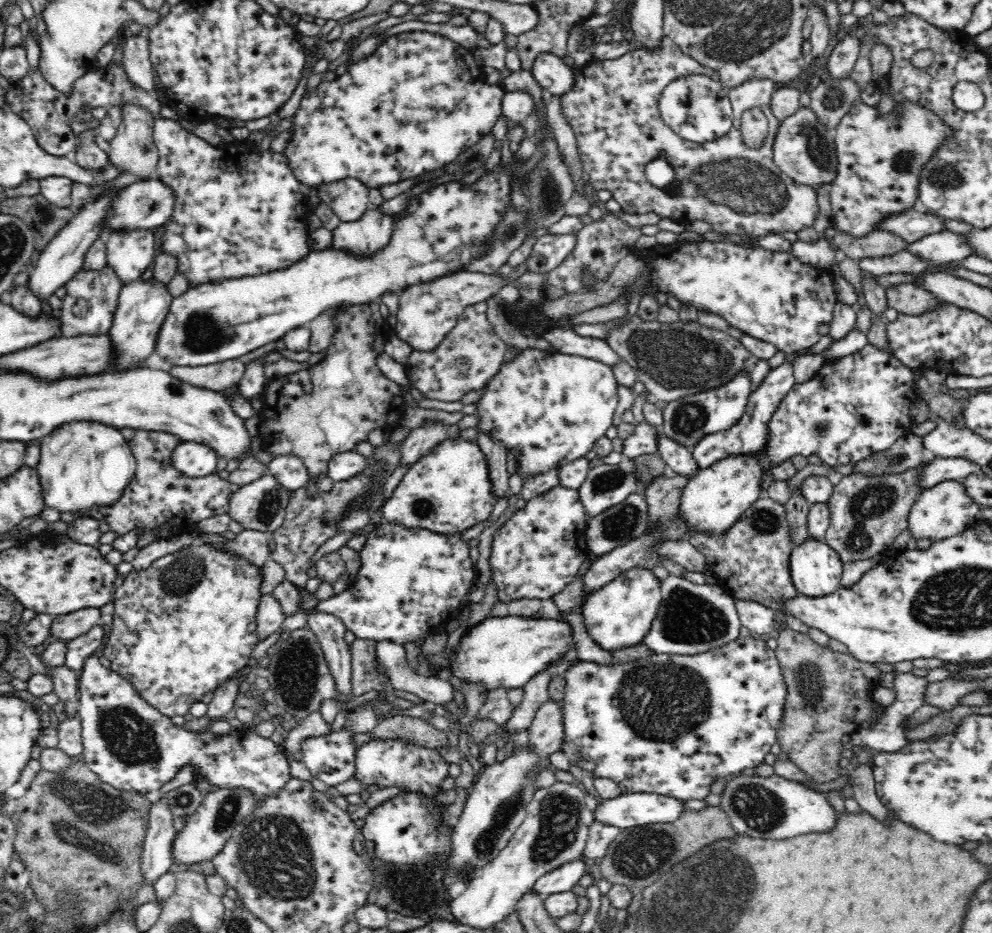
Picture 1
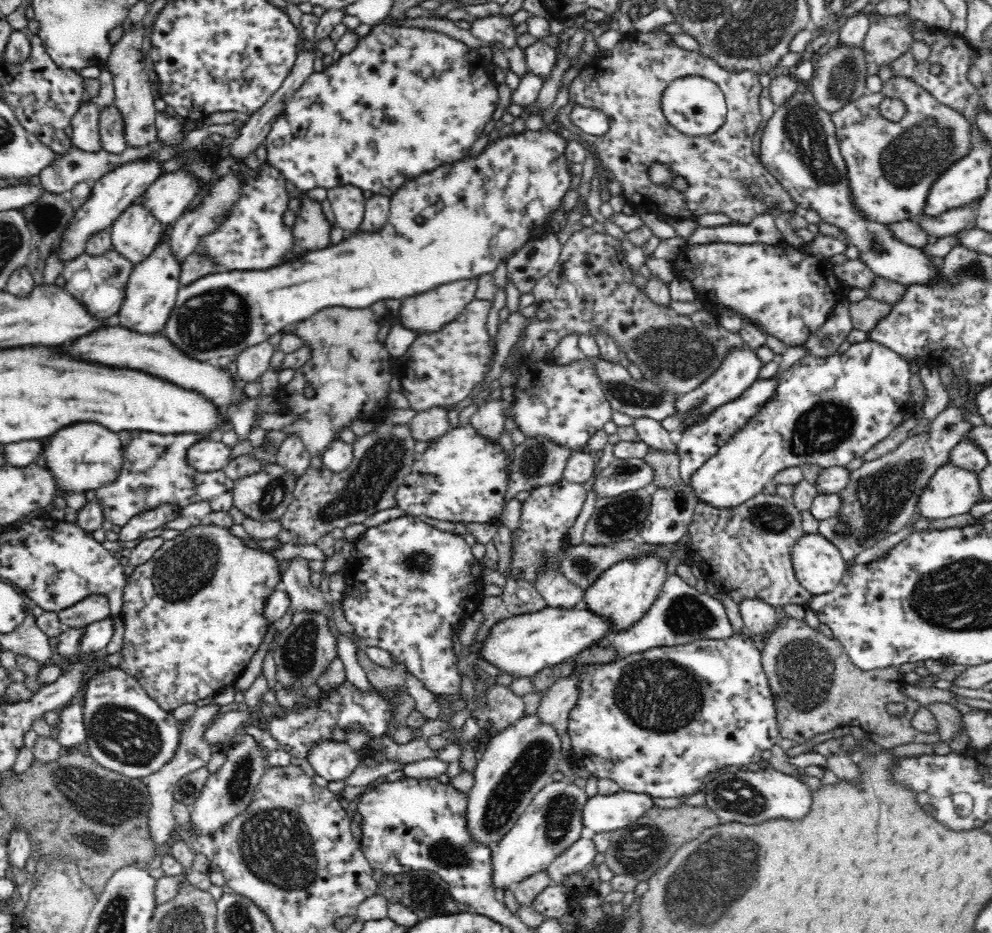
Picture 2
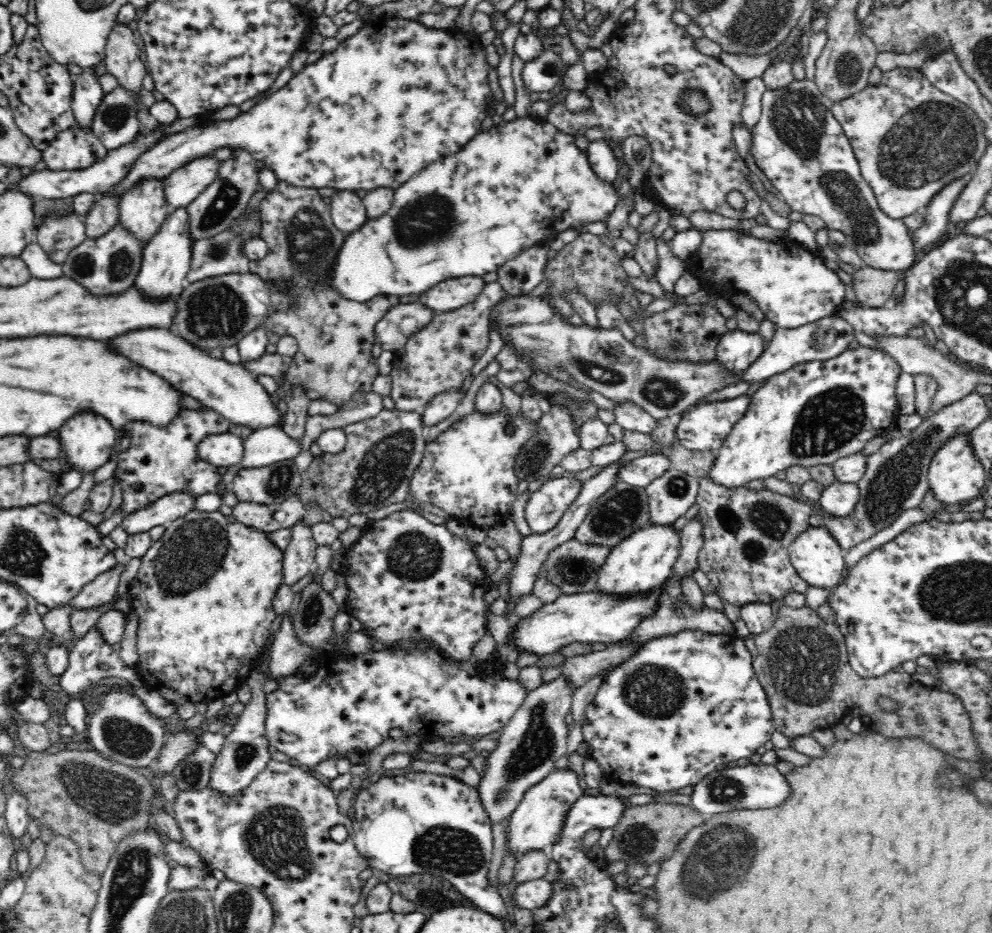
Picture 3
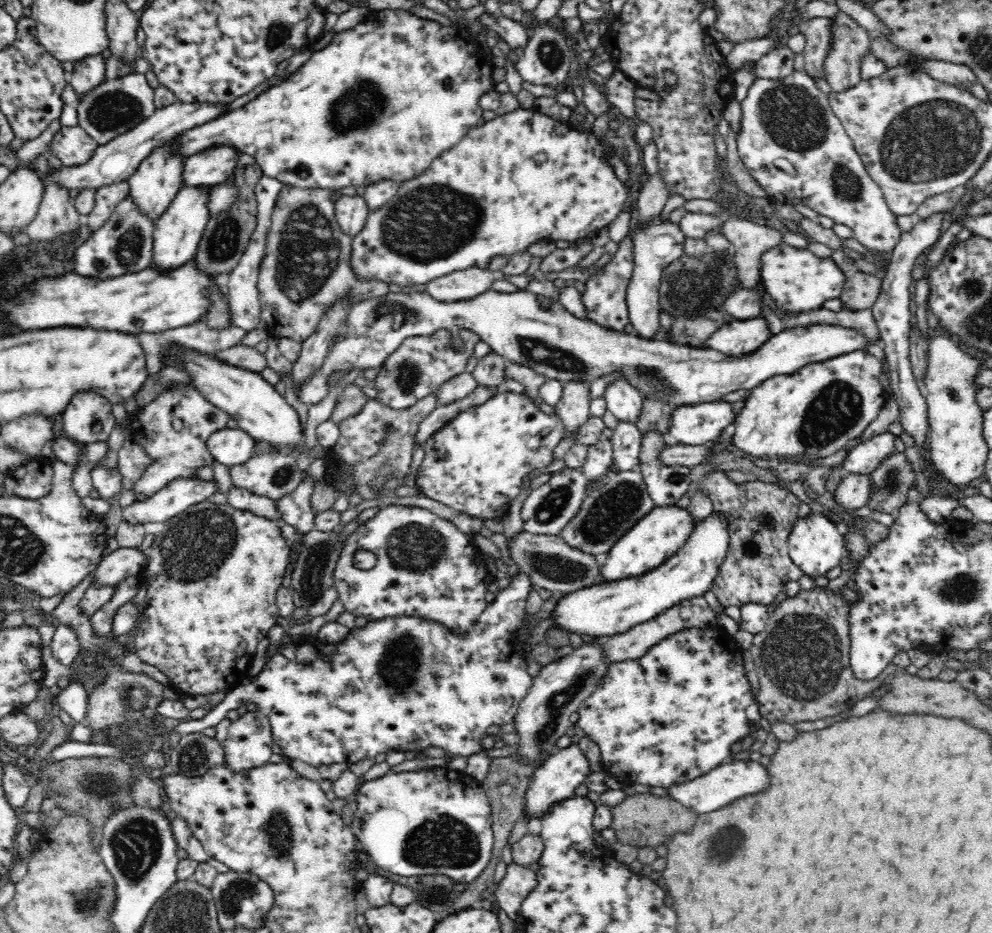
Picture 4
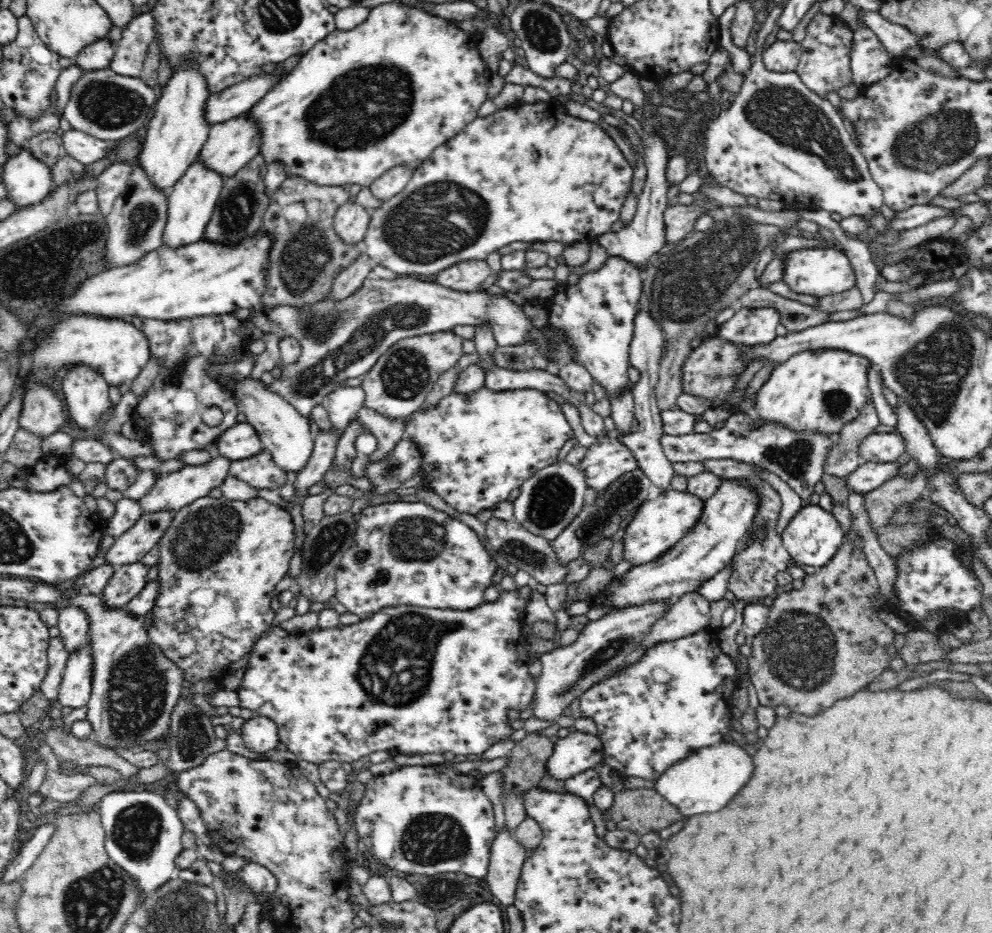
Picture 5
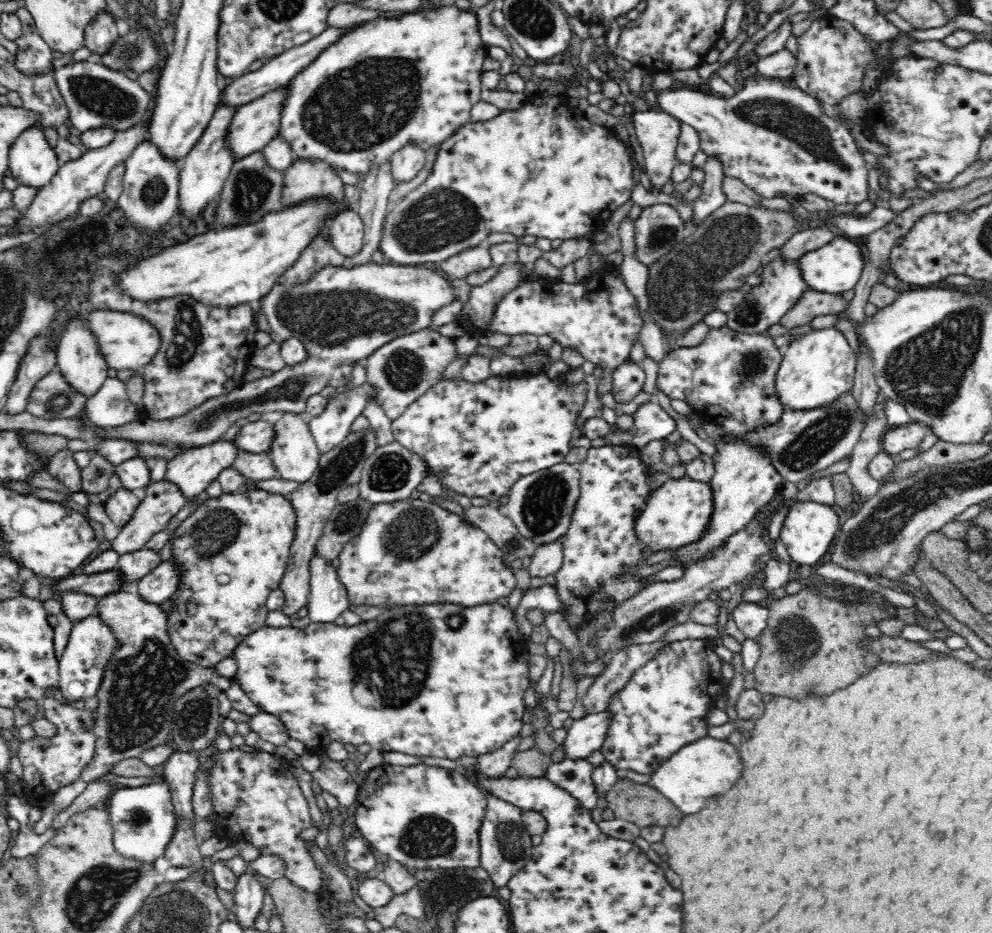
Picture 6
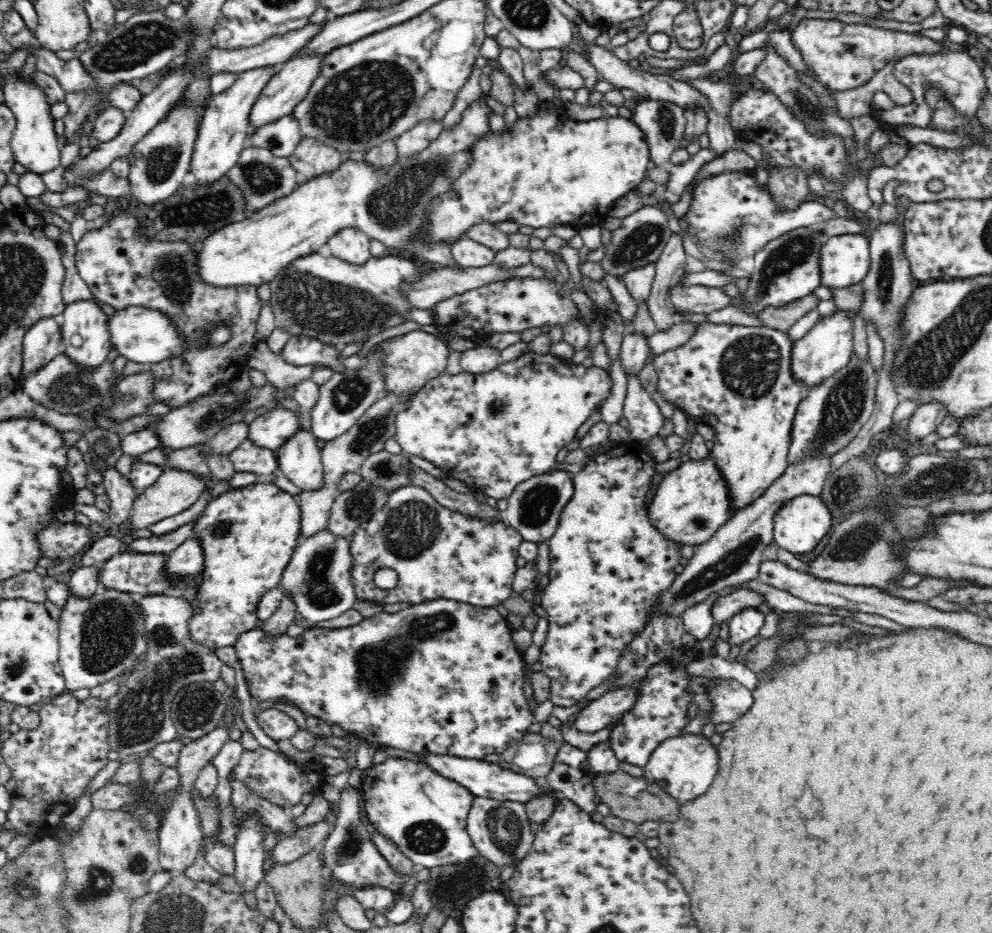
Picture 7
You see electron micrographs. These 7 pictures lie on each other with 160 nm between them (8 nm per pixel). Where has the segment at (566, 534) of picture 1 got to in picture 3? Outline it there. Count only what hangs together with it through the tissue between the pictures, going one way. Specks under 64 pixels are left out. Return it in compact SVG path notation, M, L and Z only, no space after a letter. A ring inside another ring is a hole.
M574 476L548 478L540 490L530 493L525 518L534 534L551 531L580 496L583 482Z

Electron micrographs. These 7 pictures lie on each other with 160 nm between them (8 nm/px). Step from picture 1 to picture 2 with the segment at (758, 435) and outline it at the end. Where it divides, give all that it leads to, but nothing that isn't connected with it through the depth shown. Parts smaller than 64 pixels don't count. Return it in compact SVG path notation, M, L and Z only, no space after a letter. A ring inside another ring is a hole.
M779 377L758 378L741 394L736 400L724 404L711 412L702 422L688 427L683 433L681 440L677 443L678 465L681 478L684 481L690 479L700 466L709 458L712 458L725 442L728 442L739 430L742 430L759 412L760 409L773 397Z

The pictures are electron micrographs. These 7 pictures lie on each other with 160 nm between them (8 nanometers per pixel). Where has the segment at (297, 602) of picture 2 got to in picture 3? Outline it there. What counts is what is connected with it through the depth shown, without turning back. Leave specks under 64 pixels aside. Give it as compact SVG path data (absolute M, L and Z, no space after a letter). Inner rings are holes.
M296 523L291 526L292 538L283 551L282 584L291 587L315 567L316 541L310 527Z

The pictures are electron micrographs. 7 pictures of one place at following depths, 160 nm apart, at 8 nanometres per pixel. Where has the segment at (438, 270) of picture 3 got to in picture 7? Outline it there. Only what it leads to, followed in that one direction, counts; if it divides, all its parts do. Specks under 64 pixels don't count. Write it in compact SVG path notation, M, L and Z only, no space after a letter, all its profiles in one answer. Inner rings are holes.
M553 101L539 102L538 107L536 108L534 114L530 116L525 116L525 117L518 116L514 124L511 127L505 126L502 132L496 133L490 130L490 132L488 132L488 134L484 134L484 136L482 136L480 140L476 140L476 142L474 142L474 144L472 144L472 146L468 148L468 151L470 151L470 154L468 154L468 164L466 164L466 168L464 168L464 170L462 170L462 174L460 174L460 176L458 176L458 178L456 178L456 180L452 182L452 186L450 186L450 190L446 190L444 194L440 194L440 196L436 196L436 198L434 198L434 201L431 203L431 206L427 208L427 212L425 213L425 226L423 226L425 230L422 231L421 229L420 233L415 233L413 235L413 242L415 242L415 244L419 244L421 248L424 248L424 246L432 246L432 244L439 244L439 246L444 246L444 244L447 244L447 246L451 247L452 244L454 244L454 242L458 242L458 240L462 240L461 237L463 236L467 237L468 230L472 230L472 228L474 228L474 225L478 225L478 224L496 225L497 223L504 223L505 221L512 221L512 223L516 223L519 226L530 226L532 227L532 229L540 229L540 228L556 229L558 226L572 226L572 227L582 229L584 228L583 226L585 225L596 226L598 224L601 224L610 215L612 206L620 198L622 198L622 196L634 190L636 186L640 185L640 182L642 182L642 180L645 180L644 172L646 172L646 170L648 170L648 168L651 166L648 160L648 141L646 141L646 135L644 135L644 131L640 130L640 127L638 127L638 125L634 123L633 119L626 119L626 118L622 118L619 116L616 117L613 112L610 112L608 116L598 117L595 120L576 121L576 120L572 120L567 115L565 105L554 104Z

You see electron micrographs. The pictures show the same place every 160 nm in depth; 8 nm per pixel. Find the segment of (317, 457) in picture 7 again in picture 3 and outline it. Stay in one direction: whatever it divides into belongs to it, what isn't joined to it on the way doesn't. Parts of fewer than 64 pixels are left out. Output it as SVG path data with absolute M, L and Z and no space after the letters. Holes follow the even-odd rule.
M140 328L108 340L117 354L126 356L168 381L183 394L192 396L207 408L220 413L235 425L250 426L253 430L264 426L278 426L280 412L274 408L268 392L256 381L255 375L242 364L216 360L180 338L171 329Z

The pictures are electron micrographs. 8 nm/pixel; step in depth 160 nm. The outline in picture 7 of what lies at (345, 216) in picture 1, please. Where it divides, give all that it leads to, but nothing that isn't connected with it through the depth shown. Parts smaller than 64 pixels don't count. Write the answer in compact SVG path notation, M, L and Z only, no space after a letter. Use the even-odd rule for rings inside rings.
M344 228L336 232L334 237L327 241L335 258L356 265L364 265L370 260L369 252L371 239L359 229Z

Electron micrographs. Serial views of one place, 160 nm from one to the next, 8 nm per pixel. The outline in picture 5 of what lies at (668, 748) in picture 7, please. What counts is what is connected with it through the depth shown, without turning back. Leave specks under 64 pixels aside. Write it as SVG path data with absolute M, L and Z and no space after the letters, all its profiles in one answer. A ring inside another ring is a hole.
M727 740L724 745L698 750L696 754L688 756L688 760L670 766L655 782L654 788L668 802L679 808L685 820L660 830L658 832L660 838L667 841L672 835L678 833L683 828L684 822L688 820L686 816L722 810L744 788L744 784L752 776L753 770L753 758L748 756L744 749L737 746L734 740L731 743L728 743Z

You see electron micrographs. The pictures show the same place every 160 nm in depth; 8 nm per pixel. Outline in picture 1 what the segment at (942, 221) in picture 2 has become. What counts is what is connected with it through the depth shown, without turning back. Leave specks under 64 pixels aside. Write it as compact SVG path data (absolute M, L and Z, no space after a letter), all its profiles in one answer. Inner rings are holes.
M912 208L902 213L885 217L877 223L875 230L896 234L908 244L917 242L924 236L945 231L945 226L944 222L937 216L926 213L920 214L920 212L916 212Z

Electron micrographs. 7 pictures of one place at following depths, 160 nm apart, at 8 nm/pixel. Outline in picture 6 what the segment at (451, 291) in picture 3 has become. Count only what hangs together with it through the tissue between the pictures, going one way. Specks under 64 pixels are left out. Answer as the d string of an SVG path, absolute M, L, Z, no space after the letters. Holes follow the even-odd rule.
M482 246L480 248L470 248L462 254L456 254L450 259L443 260L438 264L438 268L452 280L466 280L469 275L479 273L493 266L492 256L489 250Z

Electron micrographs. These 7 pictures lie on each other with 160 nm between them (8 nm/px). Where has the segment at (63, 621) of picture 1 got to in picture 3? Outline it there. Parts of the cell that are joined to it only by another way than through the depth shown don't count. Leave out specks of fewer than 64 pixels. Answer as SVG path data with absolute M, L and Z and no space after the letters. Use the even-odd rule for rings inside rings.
M118 564L83 586L83 589L69 602L72 610L95 609L110 603L117 594L122 569L123 566Z

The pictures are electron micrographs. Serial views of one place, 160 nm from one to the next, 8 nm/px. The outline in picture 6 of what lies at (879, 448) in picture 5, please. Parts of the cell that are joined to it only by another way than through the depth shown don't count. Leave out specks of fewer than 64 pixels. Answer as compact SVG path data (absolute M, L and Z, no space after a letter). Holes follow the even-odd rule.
M918 421L915 424L906 424L905 427L894 426L881 437L880 450L897 458L903 450L918 448L927 434L931 434L930 428Z

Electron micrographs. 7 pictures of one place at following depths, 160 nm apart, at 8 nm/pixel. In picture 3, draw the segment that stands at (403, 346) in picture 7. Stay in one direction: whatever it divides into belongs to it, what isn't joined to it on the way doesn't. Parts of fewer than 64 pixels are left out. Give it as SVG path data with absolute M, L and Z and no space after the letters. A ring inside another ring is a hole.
M492 282L475 301L456 310L437 313L432 320L406 342L401 350L394 351L391 377L391 398L396 409L421 411L437 394L460 390L472 366L483 356L489 345L488 324L492 309L508 294L498 282Z

